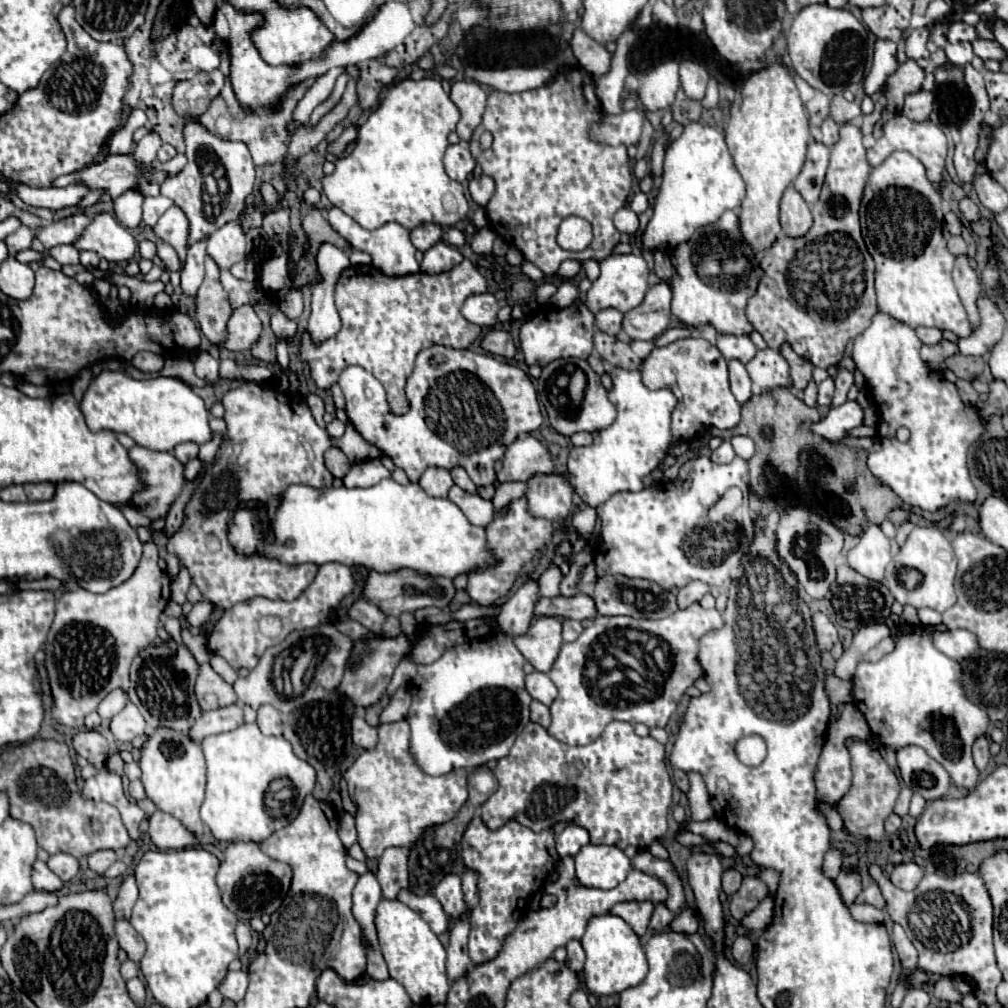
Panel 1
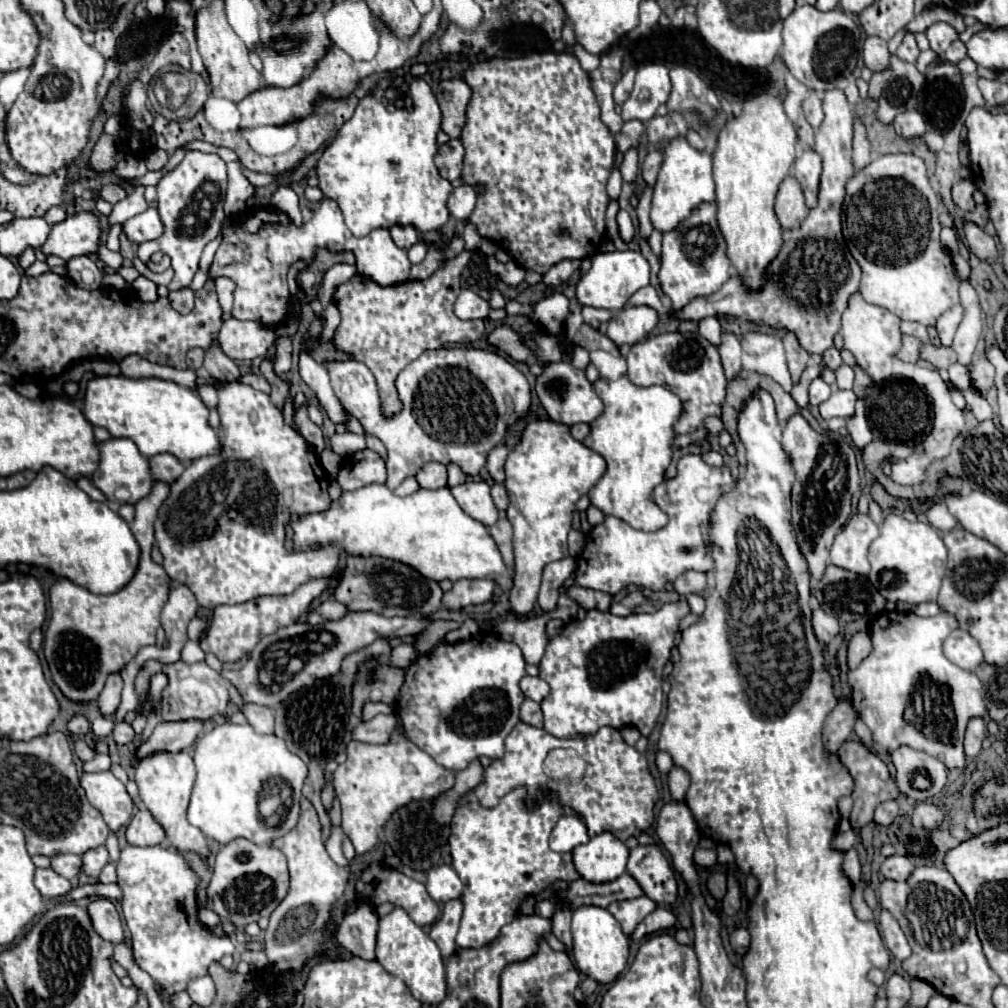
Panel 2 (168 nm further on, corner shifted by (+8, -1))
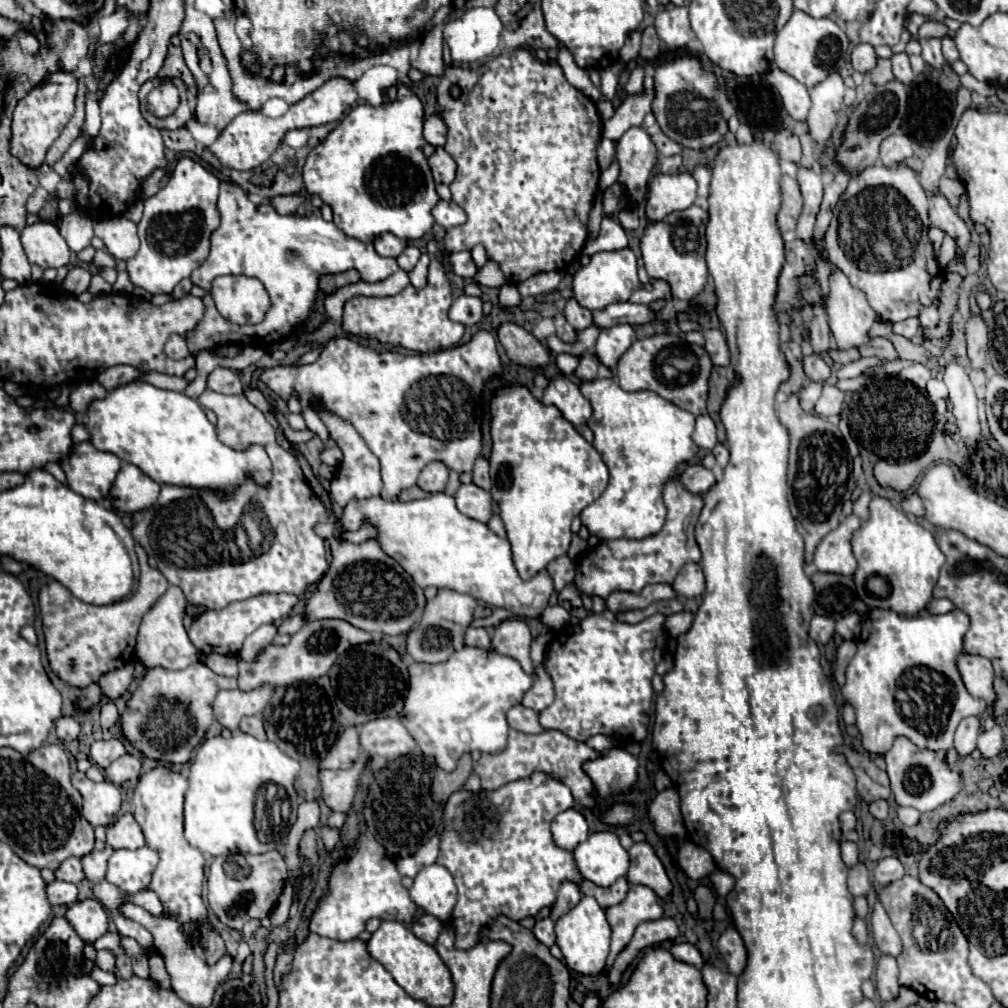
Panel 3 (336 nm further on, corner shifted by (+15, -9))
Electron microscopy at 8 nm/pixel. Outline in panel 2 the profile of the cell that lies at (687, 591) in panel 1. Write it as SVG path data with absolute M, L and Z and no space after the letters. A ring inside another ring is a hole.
M689 570L689 572L685 572L683 576L679 576L679 580L675 580L675 592L679 594L679 596L689 596L689 594L699 594L703 588L705 588L705 584L707 584L707 580L705 580L707 576L705 574L701 574L701 572L695 572L695 570Z

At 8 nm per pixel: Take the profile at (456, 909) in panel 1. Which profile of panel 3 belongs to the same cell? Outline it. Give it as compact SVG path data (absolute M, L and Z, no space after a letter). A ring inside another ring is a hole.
M422 866L408 892L416 906L420 906L426 914L432 914L442 922L450 920L456 904L456 884L444 866Z

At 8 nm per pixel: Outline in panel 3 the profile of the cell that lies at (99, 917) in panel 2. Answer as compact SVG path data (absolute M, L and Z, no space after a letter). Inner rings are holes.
M94 898L84 902L74 902L72 906L68 906L64 918L70 922L76 934L90 944L108 932L108 912Z

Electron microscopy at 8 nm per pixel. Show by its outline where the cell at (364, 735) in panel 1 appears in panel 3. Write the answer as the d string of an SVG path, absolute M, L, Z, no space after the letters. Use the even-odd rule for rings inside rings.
M384 718L384 720L370 720L368 724L360 726L360 744L362 750L370 756L378 754L388 760L396 756L408 754L414 748L414 738L400 722L400 718Z

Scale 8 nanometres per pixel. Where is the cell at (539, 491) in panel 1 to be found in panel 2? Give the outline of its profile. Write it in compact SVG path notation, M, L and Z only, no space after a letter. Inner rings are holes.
M545 420L531 422L525 428L521 444L507 458L505 472L505 488L509 494L507 518L513 524L515 550L515 578L509 604L515 614L525 616L537 602L543 566L569 556L567 532L571 530L575 502L603 476L605 462L599 454L583 446L583 442L577 442L569 426Z

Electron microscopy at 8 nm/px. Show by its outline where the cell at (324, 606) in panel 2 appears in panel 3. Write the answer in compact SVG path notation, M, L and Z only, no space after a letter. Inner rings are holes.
M290 616L290 618L284 618L282 624L278 626L278 634L296 634L302 626L304 626L304 618L302 616Z

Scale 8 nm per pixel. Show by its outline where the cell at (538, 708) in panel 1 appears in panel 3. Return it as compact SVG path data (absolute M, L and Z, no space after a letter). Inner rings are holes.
M522 704L518 706L512 706L508 712L506 712L506 718L508 718L508 724L510 728L514 730L520 730L524 734L540 734L544 728L540 726L538 722L538 714Z

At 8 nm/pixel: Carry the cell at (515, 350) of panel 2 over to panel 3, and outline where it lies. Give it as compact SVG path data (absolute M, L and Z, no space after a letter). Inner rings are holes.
M512 322L502 324L498 328L498 340L504 346L508 358L518 364L538 368L548 364L550 360L548 346L518 324L512 324Z

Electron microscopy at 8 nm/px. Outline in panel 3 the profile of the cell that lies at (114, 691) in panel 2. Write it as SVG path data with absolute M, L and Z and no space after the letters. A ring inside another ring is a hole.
M126 664L126 666L118 668L118 670L106 672L98 680L98 684L102 686L102 692L104 692L106 698L116 700L116 698L120 698L128 690L128 686L130 686L132 680L134 680L134 666L132 664Z

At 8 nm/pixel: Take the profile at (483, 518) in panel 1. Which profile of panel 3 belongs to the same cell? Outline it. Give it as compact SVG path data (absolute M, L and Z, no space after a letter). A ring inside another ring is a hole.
M462 484L454 498L456 498L456 506L466 516L470 516L474 520L480 520L480 522L490 520L490 516L492 516L490 492L478 488L476 484Z

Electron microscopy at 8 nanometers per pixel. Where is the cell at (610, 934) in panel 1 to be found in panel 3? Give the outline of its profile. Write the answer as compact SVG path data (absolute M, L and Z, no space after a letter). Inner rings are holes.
M582 896L582 900L568 914L556 920L556 944L560 946L568 968L580 974L598 974L604 970L610 948L610 926L606 912L592 896Z

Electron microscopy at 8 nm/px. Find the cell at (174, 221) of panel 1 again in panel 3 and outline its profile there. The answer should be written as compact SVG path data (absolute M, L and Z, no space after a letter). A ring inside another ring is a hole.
M108 216L94 222L94 234L106 244L106 250L116 260L128 260L138 252L140 240L136 224L124 216Z

